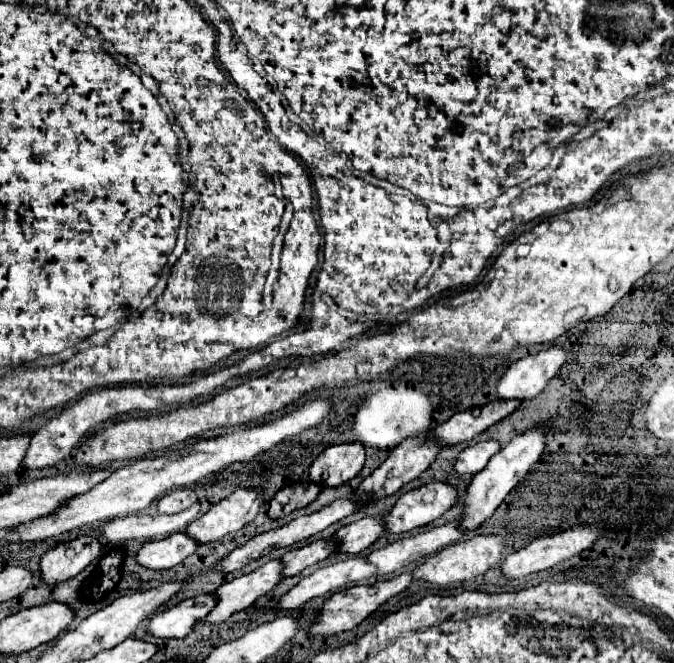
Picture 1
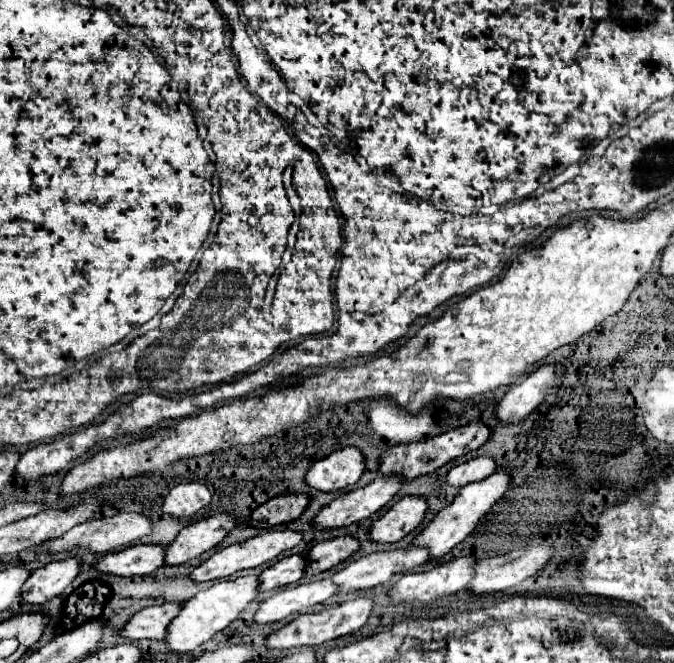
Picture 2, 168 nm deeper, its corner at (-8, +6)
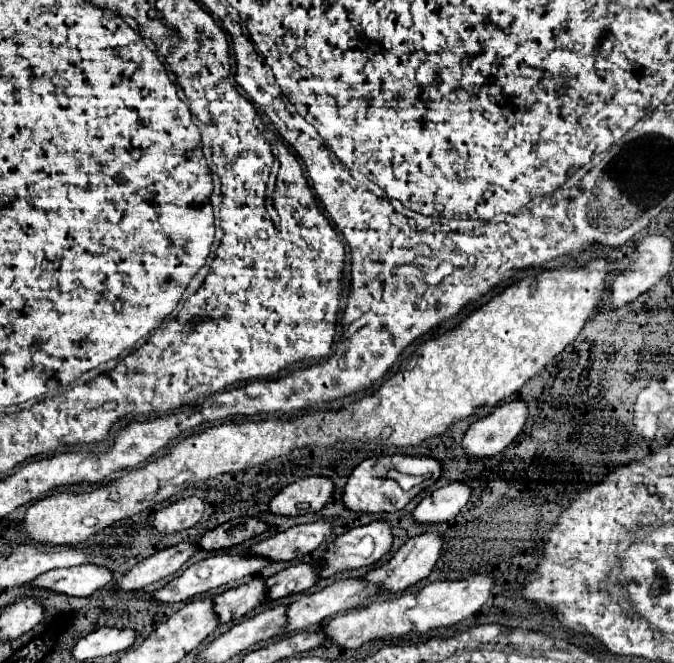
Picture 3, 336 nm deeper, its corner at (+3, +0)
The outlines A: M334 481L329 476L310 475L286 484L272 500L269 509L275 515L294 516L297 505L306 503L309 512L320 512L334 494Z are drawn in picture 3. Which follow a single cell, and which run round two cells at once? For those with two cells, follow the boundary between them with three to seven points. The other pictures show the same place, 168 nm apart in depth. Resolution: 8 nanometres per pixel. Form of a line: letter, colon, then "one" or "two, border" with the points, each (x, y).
A: one

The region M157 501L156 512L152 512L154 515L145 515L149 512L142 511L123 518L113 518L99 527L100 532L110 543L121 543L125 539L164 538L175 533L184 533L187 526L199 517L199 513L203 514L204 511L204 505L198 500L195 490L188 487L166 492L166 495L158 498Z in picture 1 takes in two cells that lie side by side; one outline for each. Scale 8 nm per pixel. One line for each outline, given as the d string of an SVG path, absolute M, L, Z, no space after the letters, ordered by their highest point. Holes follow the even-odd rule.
M186 487L183 489L175 489L171 492L166 492L166 495L158 498L156 505L156 513L167 514L168 516L175 513L180 513L194 506L198 502L198 496L195 490Z
M200 501L194 506L171 515L145 515L149 512L138 512L123 518L113 518L99 527L102 535L110 543L121 543L125 539L147 539L151 537L168 537L175 533L184 533L187 526L203 514L204 505Z

